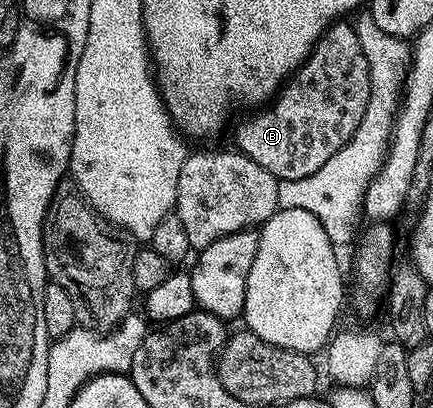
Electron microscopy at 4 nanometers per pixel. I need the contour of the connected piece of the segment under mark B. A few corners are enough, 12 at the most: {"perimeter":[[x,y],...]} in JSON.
{"perimeter":[[333,23],[234,147],[309,178],[369,106],[354,23]]}

